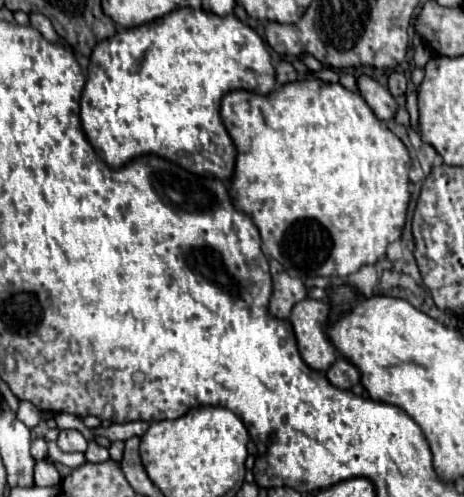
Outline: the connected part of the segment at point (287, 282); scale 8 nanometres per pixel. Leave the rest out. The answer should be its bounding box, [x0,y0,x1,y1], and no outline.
[269,272,307,320]

